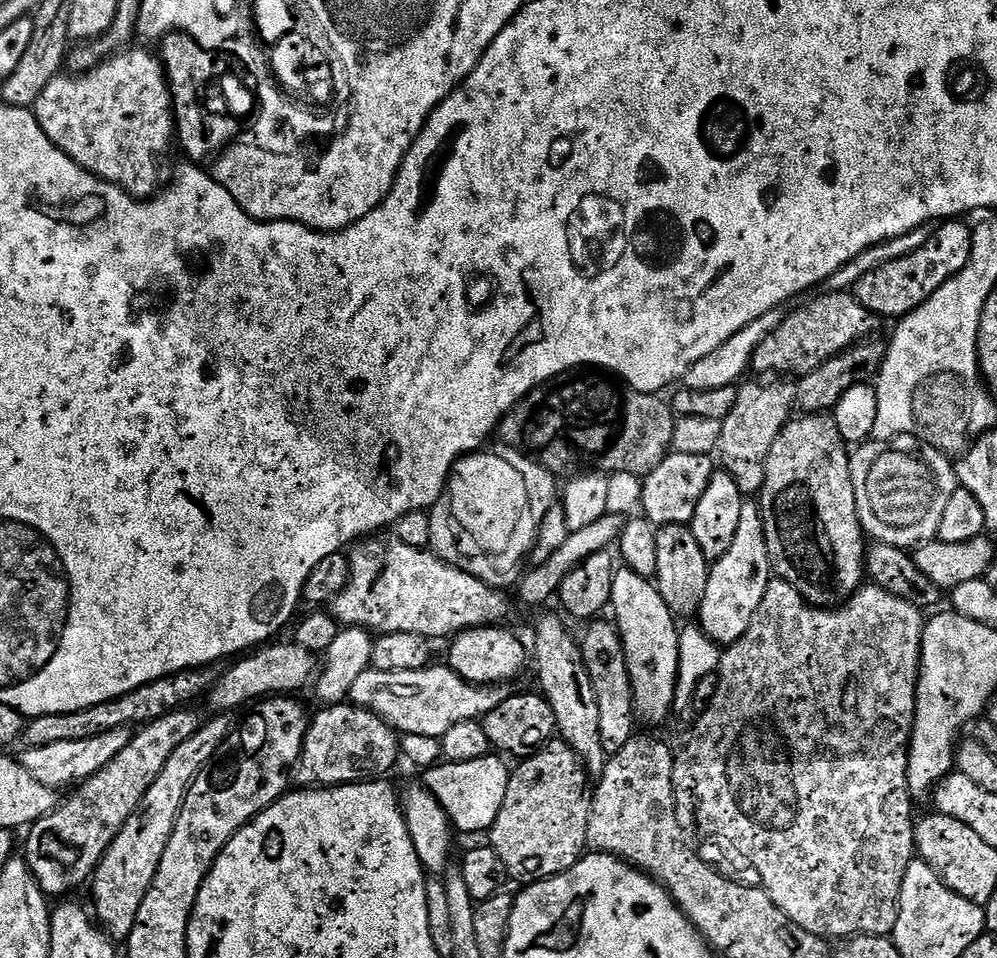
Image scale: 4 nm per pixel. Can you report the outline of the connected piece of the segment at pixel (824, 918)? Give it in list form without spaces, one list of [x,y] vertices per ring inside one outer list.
[[[779,578],[772,579],[768,584],[766,594],[762,594],[762,602],[758,605],[758,610],[750,622],[750,630],[746,630],[746,634],[742,634],[742,638],[738,638],[738,642],[727,645],[723,649],[718,669],[720,681],[716,684],[716,693],[713,694],[712,701],[708,704],[708,709],[697,718],[696,725],[693,726],[692,733],[688,736],[688,741],[680,749],[678,747],[675,749],[672,781],[676,787],[679,803],[683,807],[684,804],[688,808],[696,807],[696,824],[702,831],[709,832],[712,836],[721,836],[722,839],[729,840],[736,848],[745,848],[748,851],[749,862],[761,872],[761,881],[759,880],[759,883],[764,891],[767,892],[769,898],[776,903],[778,910],[782,910],[782,914],[786,914],[786,918],[790,918],[798,926],[802,926],[802,930],[809,931],[810,934],[825,938],[833,938],[832,936],[855,938],[861,934],[865,936],[891,937],[894,926],[898,922],[902,878],[906,878],[906,870],[910,866],[910,862],[916,852],[916,826],[914,815],[912,816],[914,797],[908,785],[908,747],[912,741],[912,727],[916,717],[916,687],[920,681],[920,651],[922,650],[922,634],[924,633],[925,623],[925,613],[918,606],[914,606],[894,594],[890,594],[886,589],[880,588],[877,584],[871,582],[865,583],[839,606],[817,608],[815,604],[810,604],[804,600],[802,594],[798,594],[798,590],[794,590],[794,586],[790,586],[790,582]]]

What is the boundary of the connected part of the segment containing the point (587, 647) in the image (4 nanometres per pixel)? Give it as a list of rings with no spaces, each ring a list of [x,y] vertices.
[[[597,619],[587,625],[588,630],[582,636],[584,665],[590,674],[594,686],[594,698],[598,698],[598,719],[602,726],[602,746],[611,754],[622,750],[626,742],[637,735],[638,717],[635,710],[635,694],[628,676],[627,658],[624,653],[623,638],[616,624],[611,619]]]

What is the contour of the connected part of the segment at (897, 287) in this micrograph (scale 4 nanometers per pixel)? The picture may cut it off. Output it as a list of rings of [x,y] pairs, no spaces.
[[[956,218],[945,219],[937,227],[941,228],[929,235],[928,240],[924,243],[924,247],[914,250],[902,258],[894,258],[894,262],[886,262],[874,270],[870,270],[868,274],[857,282],[854,289],[854,295],[858,298],[858,302],[862,302],[862,306],[866,306],[866,310],[870,310],[874,315],[881,318],[887,318],[887,316],[903,318],[910,315],[918,306],[922,306],[922,302],[926,302],[926,298],[930,298],[930,294],[934,294],[936,288],[941,288],[950,277],[956,276],[961,272],[970,258],[972,228],[969,225],[966,226],[960,223],[964,222]]]

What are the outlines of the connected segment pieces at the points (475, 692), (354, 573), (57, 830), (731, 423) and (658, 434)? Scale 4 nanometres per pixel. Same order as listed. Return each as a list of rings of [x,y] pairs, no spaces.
[[[429,666],[405,672],[384,673],[370,667],[355,679],[350,693],[351,703],[378,714],[397,733],[404,736],[425,736],[440,740],[450,726],[467,720],[479,721],[498,702],[510,694],[504,686],[471,684],[447,666]]]
[[[373,534],[353,543],[347,558],[348,580],[330,602],[331,615],[344,626],[373,630],[378,634],[405,631],[429,638],[451,638],[466,628],[499,625],[503,621],[500,619],[512,612],[507,591],[497,590],[485,580],[479,580],[476,576],[440,560],[436,553],[427,547],[408,546],[394,534]]]
[[[192,710],[167,712],[151,724],[143,725],[133,735],[126,750],[114,758],[114,762],[107,764],[101,772],[83,781],[73,791],[77,792],[69,798],[68,804],[61,803],[49,816],[43,816],[31,825],[23,855],[45,896],[64,898],[79,884],[87,885],[91,881],[114,838],[136,813],[154,778],[162,774],[166,758],[170,758],[170,754],[174,754],[174,750],[200,728],[202,717],[188,711]]]
[[[752,379],[756,380],[737,387],[738,402],[734,402],[734,410],[726,414],[718,447],[718,456],[724,459],[723,471],[729,472],[734,482],[738,482],[738,490],[746,498],[755,497],[762,490],[766,482],[766,458],[770,458],[770,446],[774,446],[774,438],[778,438],[788,421],[793,419],[796,408],[796,386],[791,379]]]
[[[635,390],[627,394],[629,396],[624,400],[624,425],[621,426],[616,441],[605,450],[599,471],[604,474],[634,474],[643,478],[649,476],[673,451],[672,439],[678,417],[663,395]]]

